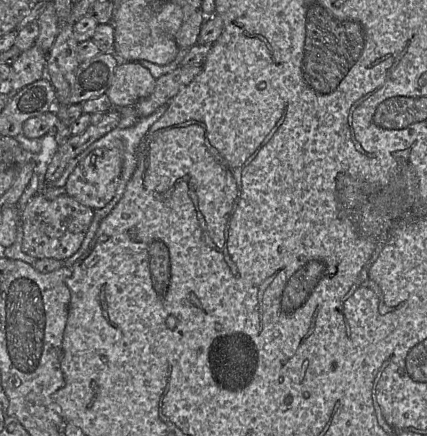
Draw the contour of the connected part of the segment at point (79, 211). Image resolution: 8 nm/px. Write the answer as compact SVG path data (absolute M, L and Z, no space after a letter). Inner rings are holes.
M37 193L22 212L22 250L37 259L54 258L65 261L81 246L93 216L92 208L80 204L67 194L49 200Z

